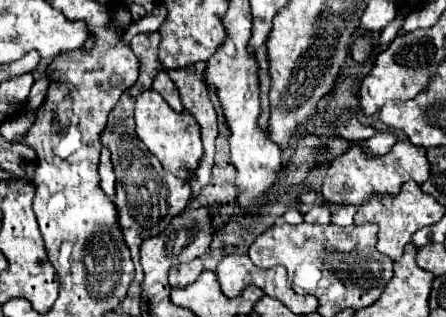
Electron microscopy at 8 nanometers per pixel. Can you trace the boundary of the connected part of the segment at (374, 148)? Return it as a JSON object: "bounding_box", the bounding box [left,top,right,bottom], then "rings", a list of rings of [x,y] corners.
{"bounding_box":[365,132,397,154],"rings":[[[377,132],[377,136],[365,140],[365,148],[373,154],[383,154],[383,152],[389,152],[391,146],[397,142],[397,138],[389,132]]]}

